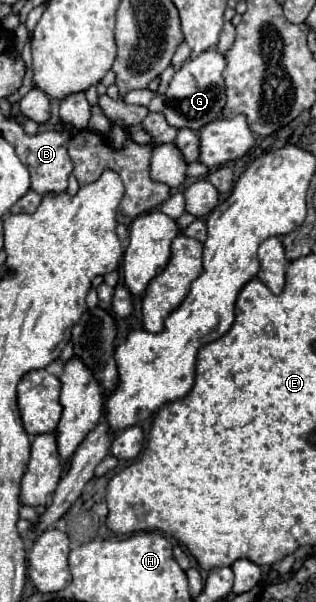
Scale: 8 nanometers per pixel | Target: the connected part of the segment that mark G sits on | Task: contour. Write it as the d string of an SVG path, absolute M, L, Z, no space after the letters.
M215 48L205 50L203 54L187 60L183 68L173 76L169 90L165 94L155 94L149 112L163 112L167 122L175 128L191 128L201 130L205 124L217 120L225 106L225 82L223 82L223 68L227 60Z

